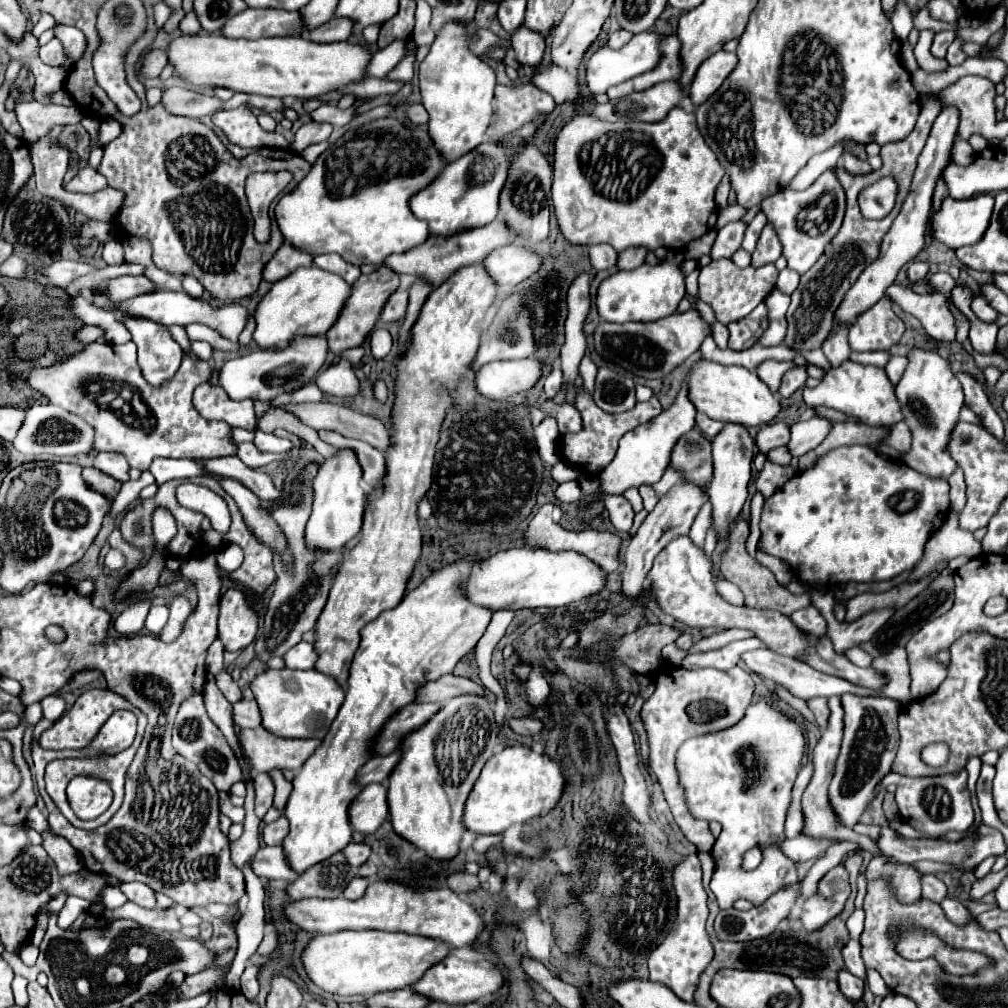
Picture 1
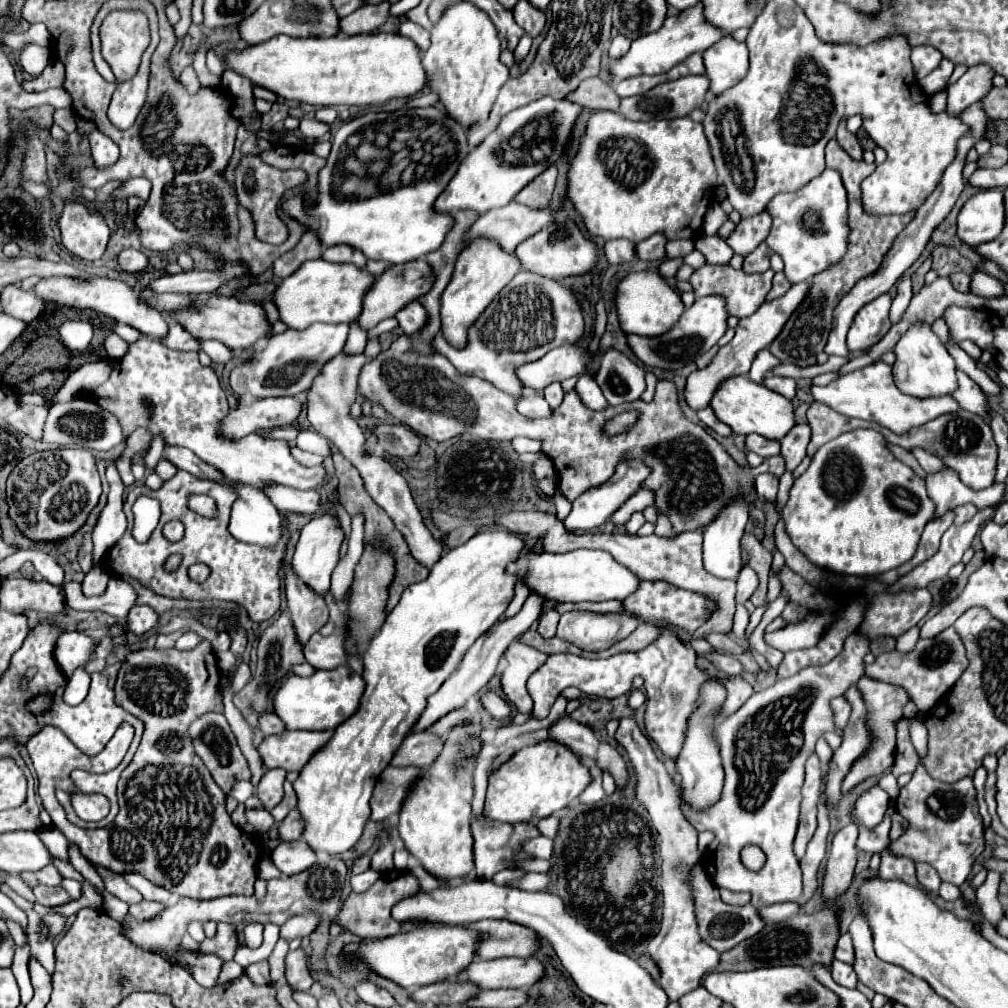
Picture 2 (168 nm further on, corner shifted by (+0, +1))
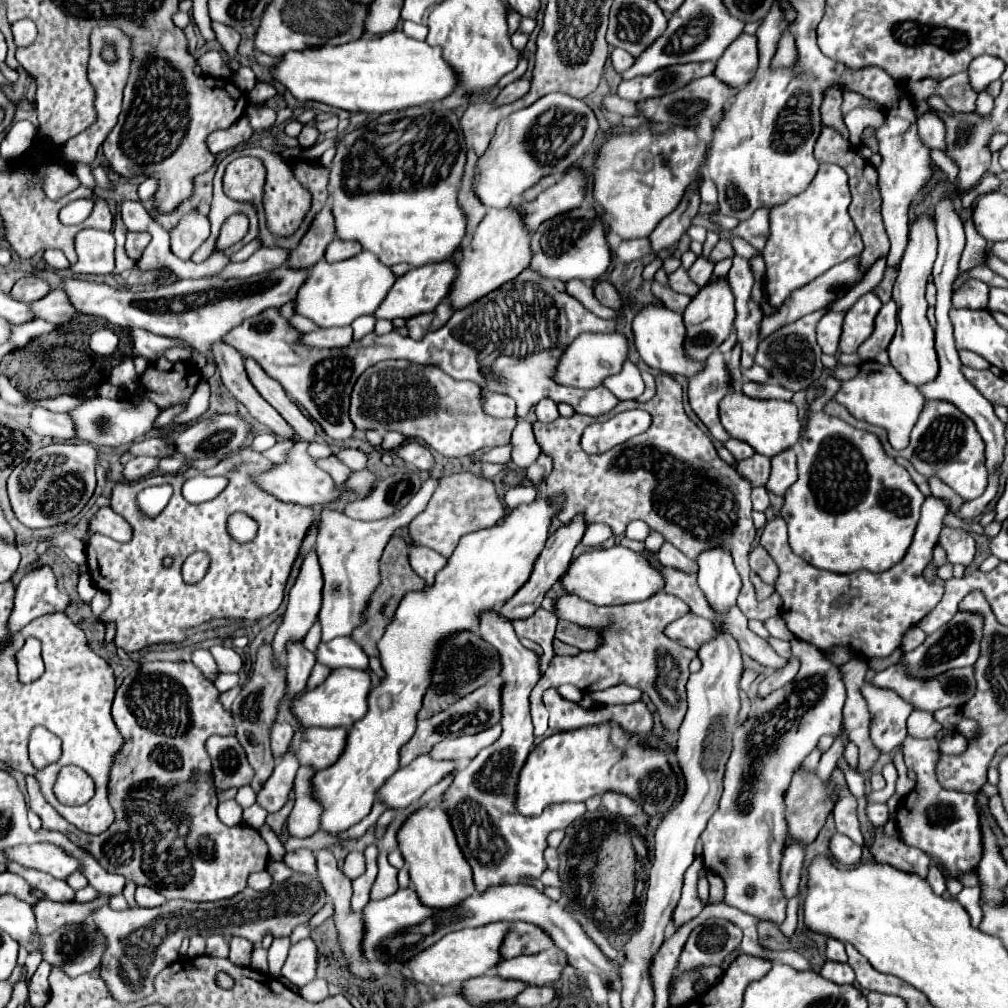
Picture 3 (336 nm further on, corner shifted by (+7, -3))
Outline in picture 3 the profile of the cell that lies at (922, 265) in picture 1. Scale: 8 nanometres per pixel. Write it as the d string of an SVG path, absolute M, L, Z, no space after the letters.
M894 300L886 302L878 316L876 316L876 326L874 326L874 332L872 336L858 348L858 356L862 362L866 360L874 360L876 354L880 354L882 350L888 348L892 336L894 336L894 330L896 330L896 312L898 312L898 306Z

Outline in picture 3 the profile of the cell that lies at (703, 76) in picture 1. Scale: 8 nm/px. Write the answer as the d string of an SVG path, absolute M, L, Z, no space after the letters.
M740 34L740 38L734 40L726 48L722 58L716 62L714 76L732 88L740 88L752 80L756 66L758 66L756 36Z

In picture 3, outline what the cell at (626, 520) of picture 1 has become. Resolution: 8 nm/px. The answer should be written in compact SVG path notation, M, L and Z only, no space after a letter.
M634 520L630 522L630 526L626 528L626 538L632 538L632 540L644 540L648 536L650 528L646 526L646 522L640 522L640 520Z

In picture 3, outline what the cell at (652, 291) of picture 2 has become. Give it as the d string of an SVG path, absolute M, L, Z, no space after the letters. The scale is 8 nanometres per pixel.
M646 304L640 310L636 310L636 316L632 320L632 334L634 334L634 346L640 354L640 358L656 370L662 370L666 374L682 374L692 376L702 368L702 362L690 362L684 356L682 342L684 342L684 324L682 316L664 304Z

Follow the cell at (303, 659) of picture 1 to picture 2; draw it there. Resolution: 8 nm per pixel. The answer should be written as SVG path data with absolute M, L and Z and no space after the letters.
M313 634L309 646L305 646L305 658L315 668L333 670L337 666L347 664L349 652L345 648L347 648L347 638L343 634L331 634L331 636Z

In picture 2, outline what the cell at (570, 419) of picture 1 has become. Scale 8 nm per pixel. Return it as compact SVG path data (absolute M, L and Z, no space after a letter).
M527 394L517 402L517 412L525 414L527 418L545 418L551 414L549 404L545 402L543 396L537 394Z

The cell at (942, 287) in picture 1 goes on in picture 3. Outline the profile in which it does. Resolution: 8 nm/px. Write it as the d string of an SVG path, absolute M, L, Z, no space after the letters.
M968 278L960 290L954 292L952 296L952 306L954 308L986 308L988 304L988 284L976 278Z

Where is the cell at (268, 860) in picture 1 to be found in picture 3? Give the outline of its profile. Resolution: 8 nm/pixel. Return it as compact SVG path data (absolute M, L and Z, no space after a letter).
M300 848L300 850L294 850L294 852L286 852L282 862L284 862L290 870L294 870L294 872L310 874L310 876L316 874L316 858L314 858L314 854L312 854L310 850L306 850L306 848Z

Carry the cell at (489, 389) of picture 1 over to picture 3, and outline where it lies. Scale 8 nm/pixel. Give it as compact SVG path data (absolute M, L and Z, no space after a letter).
M618 332L582 334L558 358L558 364L554 370L554 382L562 384L562 386L572 386L572 388L596 388L602 384L602 380L606 376L620 372L622 362L626 360L626 354L628 354L626 338Z

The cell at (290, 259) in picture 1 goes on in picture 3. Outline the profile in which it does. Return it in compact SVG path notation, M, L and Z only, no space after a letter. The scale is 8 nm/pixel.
M328 204L314 218L312 228L304 234L298 248L290 252L286 264L292 266L294 270L306 270L314 266L318 260L324 258L324 250L332 240L334 240L334 218Z

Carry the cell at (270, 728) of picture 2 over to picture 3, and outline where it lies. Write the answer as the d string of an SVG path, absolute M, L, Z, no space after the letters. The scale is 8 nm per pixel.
M276 722L276 724L270 728L272 754L274 754L274 758L280 758L280 756L288 750L288 744L290 744L292 734L294 734L294 726L290 726L290 724L280 724L280 722Z

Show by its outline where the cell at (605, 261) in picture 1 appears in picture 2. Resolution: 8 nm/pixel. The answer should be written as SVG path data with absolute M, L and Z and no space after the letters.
M609 240L605 244L605 254L607 254L609 264L623 264L637 258L635 244L629 240Z

